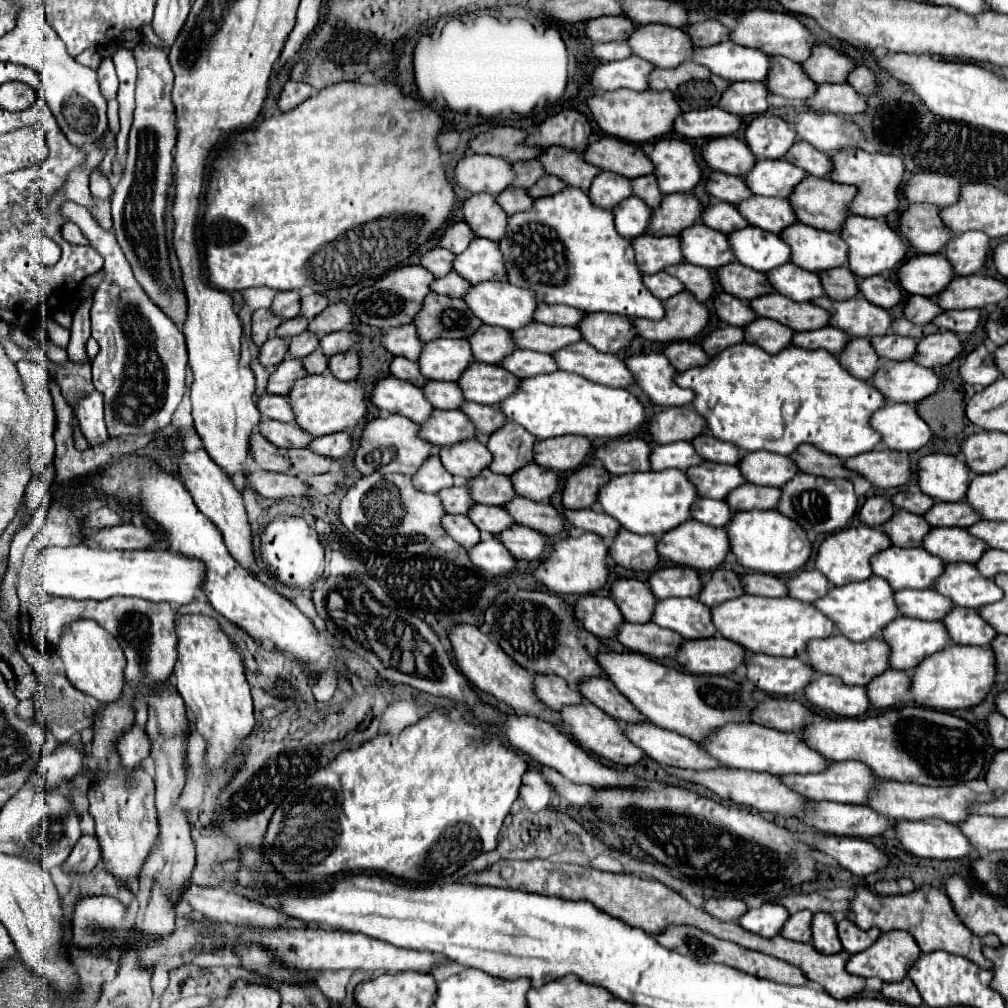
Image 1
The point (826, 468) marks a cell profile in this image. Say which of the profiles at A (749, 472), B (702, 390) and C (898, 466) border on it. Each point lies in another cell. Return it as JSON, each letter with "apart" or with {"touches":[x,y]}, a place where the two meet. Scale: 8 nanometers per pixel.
{"A":{"touches":[795,463]},"B":{"touches":[818,449]},"C":{"touches":[848,468]}}

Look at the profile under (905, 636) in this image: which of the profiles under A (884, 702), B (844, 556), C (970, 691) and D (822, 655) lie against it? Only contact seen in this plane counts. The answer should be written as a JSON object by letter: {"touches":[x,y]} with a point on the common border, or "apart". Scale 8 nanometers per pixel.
{"A":{"touches":[901,670]},"B":"apart","C":{"touches":[930,655]},"D":{"touches":[890,650]}}

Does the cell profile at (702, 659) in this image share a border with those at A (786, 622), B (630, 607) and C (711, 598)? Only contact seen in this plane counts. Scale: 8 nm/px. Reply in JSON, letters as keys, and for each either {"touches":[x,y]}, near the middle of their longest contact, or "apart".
{"A":{"touches":[734,641]},"B":"apart","C":"apart"}

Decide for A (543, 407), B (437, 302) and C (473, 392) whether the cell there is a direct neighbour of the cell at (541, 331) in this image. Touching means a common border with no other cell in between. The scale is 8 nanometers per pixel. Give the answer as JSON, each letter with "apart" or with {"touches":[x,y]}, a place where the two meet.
{"A":"apart","B":"apart","C":"apart"}

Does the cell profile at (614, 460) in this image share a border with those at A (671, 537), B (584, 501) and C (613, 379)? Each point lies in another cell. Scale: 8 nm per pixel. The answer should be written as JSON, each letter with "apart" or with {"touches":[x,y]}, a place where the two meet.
{"A":"apart","B":{"touches":[604,467]},"C":"apart"}

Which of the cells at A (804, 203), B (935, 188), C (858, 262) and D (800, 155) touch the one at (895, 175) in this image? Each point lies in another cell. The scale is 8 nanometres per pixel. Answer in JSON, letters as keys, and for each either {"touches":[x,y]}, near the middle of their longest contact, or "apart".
{"A":{"touches":[849,184]},"B":{"touches":[900,187]},"C":{"touches":[868,216]},"D":{"touches":[831,167]}}

